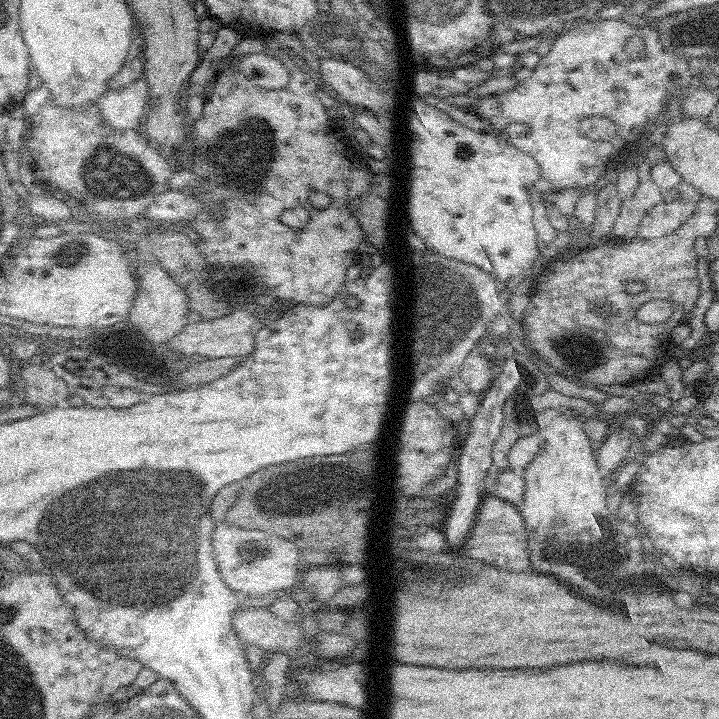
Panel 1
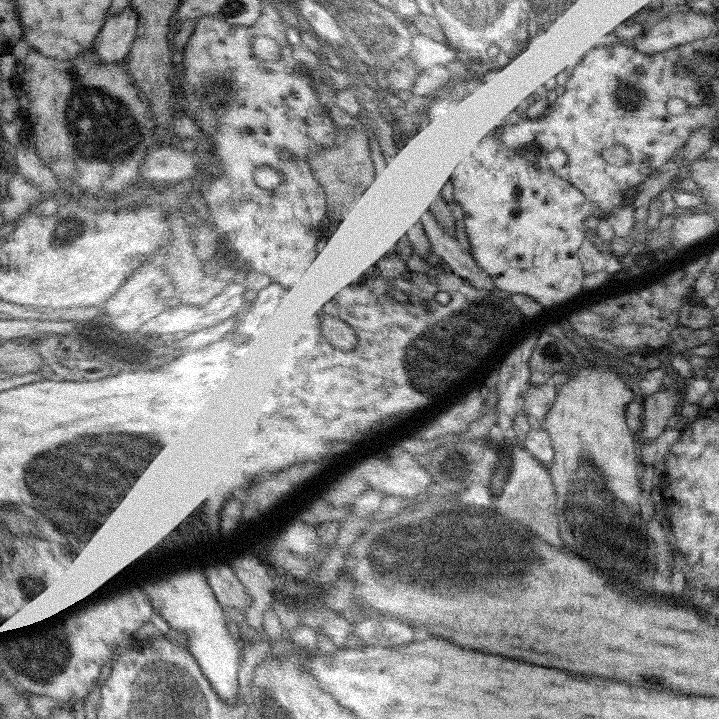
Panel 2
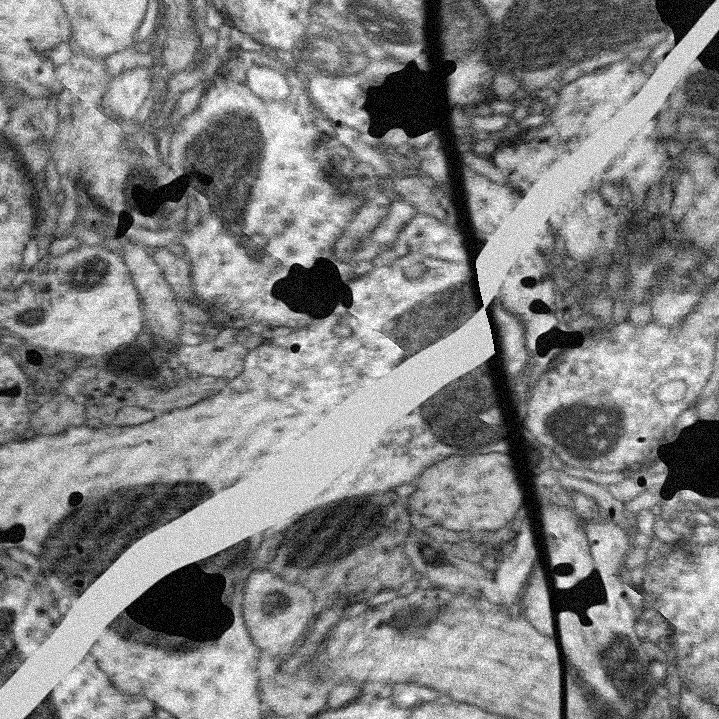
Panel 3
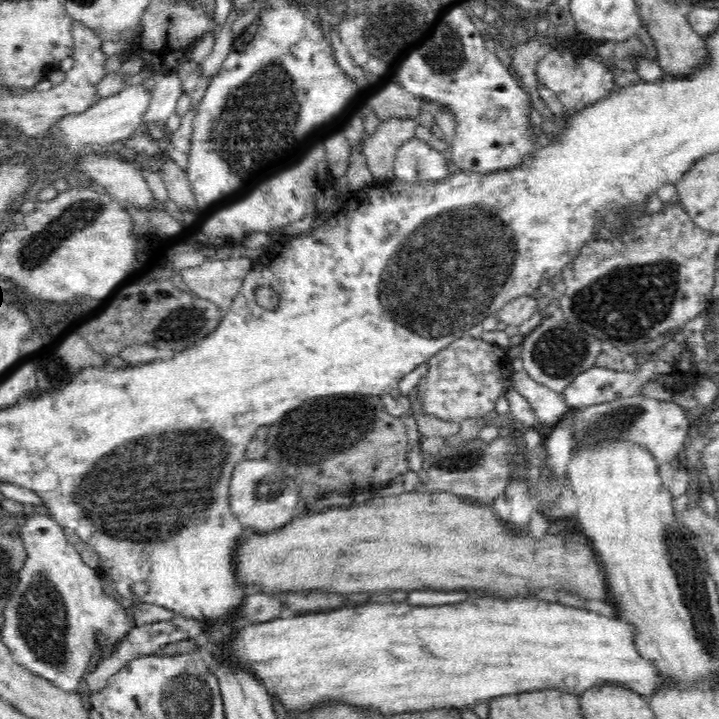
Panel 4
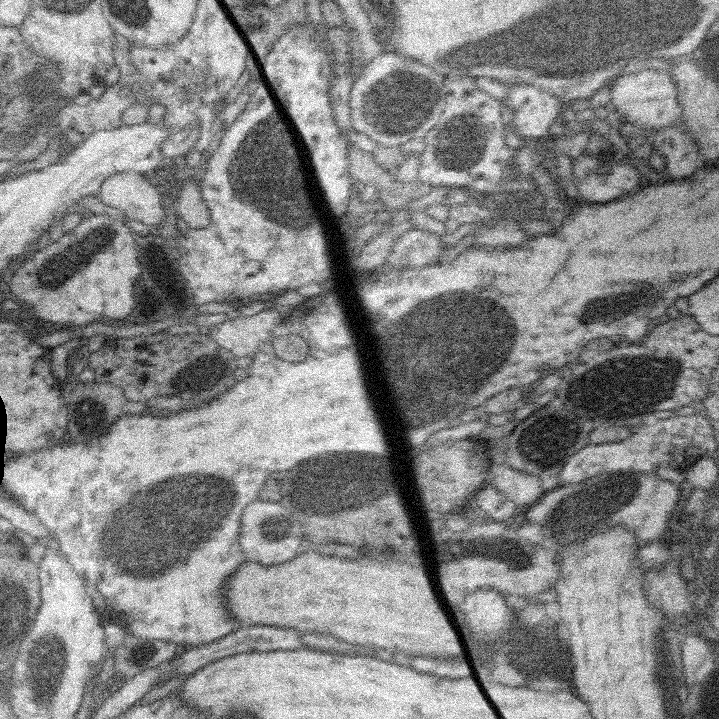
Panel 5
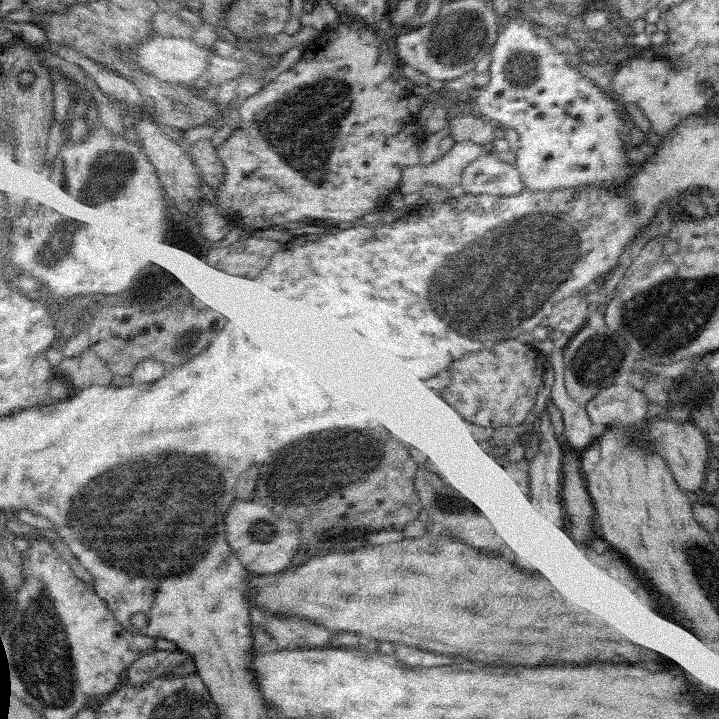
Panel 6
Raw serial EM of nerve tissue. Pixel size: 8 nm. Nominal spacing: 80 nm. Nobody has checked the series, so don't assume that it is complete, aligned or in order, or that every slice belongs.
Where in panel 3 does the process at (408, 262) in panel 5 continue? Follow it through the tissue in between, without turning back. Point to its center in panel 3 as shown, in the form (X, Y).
(424, 236)

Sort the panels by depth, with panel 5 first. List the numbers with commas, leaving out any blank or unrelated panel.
5, 4, 6, 3, 1, 2

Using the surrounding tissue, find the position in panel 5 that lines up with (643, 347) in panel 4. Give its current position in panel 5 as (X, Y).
(645, 421)

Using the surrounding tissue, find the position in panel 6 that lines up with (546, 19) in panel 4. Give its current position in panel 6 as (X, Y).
(641, 32)

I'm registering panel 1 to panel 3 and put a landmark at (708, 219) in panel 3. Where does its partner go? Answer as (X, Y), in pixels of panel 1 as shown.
(695, 145)

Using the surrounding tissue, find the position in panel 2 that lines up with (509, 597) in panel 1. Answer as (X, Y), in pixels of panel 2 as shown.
(542, 581)

